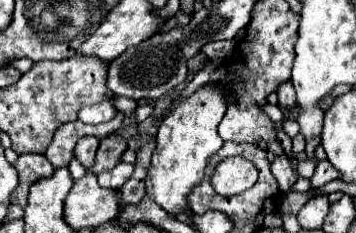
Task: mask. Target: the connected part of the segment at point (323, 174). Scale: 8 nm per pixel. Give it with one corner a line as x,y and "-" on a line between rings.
320,161
318,165
316,165
316,173
312,175
312,179
310,179
311,187
316,189
319,188
320,185
324,185
326,181
332,181
332,179
336,179
338,177
338,173
330,167
330,163
328,161

